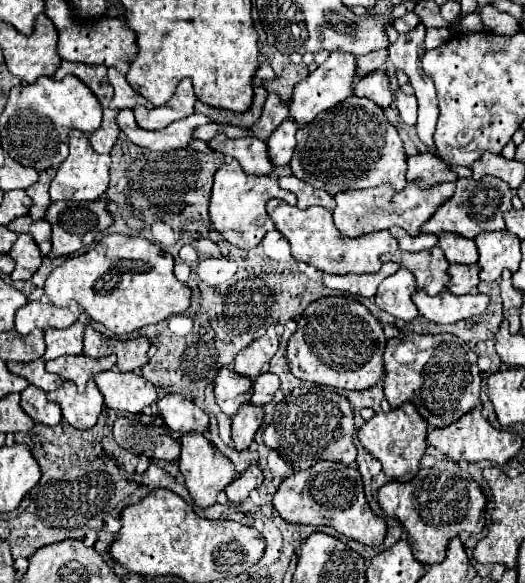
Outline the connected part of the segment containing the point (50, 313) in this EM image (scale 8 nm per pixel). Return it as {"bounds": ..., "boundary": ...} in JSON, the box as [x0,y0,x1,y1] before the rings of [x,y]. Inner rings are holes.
{"bounds":[16,299,80,335],"boundary":[[[48,299],[40,301],[28,301],[24,307],[16,313],[16,331],[20,335],[28,335],[32,329],[64,329],[72,325],[80,315],[78,303],[70,301],[66,307],[56,307]]]}

